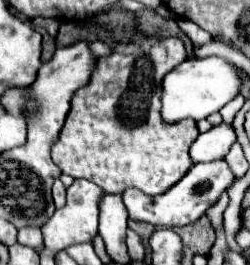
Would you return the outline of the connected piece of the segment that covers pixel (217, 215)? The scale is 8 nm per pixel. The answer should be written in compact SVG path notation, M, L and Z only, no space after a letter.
M226 190L226 192L218 198L218 202L208 208L206 216L208 216L208 220L210 220L210 224L212 224L214 230L216 230L216 228L222 228L222 214L224 214L228 202L230 202L230 196L228 196L228 190Z

